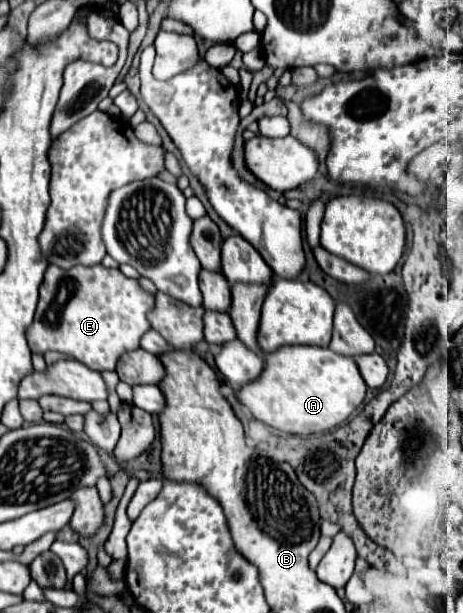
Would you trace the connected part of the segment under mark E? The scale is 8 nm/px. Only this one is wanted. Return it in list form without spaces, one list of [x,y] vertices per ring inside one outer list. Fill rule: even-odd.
[[[49,265],[39,287],[35,321],[25,331],[25,337],[35,353],[59,351],[93,371],[113,371],[123,353],[139,349],[141,335],[151,329],[147,311],[153,305],[155,297],[143,291],[137,279],[125,277],[119,269],[75,265],[65,271]]]

